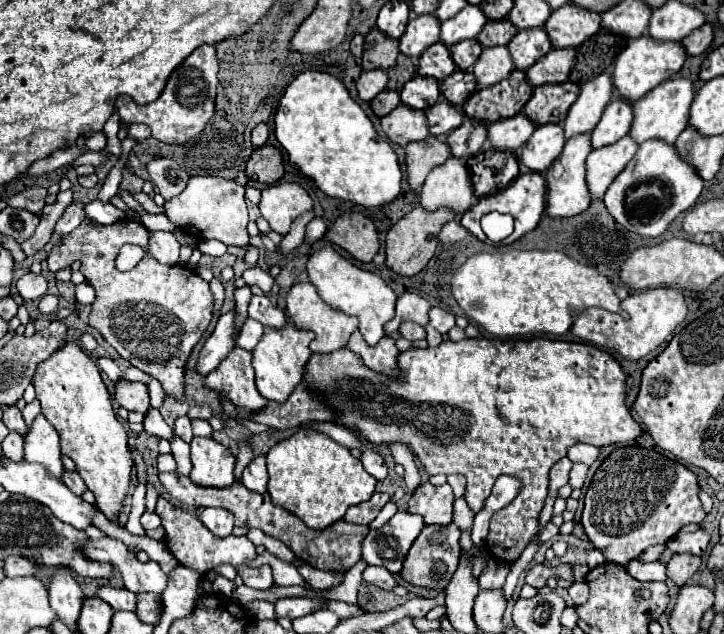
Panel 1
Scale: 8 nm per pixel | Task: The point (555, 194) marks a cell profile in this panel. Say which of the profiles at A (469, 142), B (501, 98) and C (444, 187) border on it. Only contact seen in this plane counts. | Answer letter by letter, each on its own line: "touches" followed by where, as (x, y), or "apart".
A: apart
B: apart
C: apart

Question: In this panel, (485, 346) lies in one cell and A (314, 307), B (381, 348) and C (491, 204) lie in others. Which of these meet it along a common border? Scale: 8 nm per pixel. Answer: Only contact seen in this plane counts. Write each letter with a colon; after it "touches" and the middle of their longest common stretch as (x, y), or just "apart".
A: touches (329, 352)
B: touches (375, 370)
C: apart

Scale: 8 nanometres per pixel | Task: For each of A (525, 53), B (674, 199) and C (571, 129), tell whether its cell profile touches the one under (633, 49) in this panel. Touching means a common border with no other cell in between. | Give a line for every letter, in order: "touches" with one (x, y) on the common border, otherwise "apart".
A: apart
B: apart
C: touches (612, 84)

